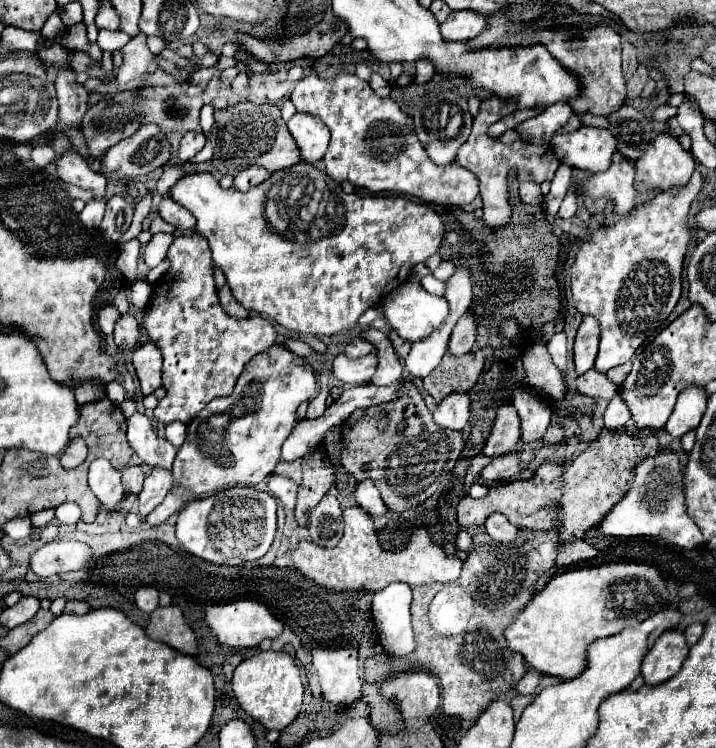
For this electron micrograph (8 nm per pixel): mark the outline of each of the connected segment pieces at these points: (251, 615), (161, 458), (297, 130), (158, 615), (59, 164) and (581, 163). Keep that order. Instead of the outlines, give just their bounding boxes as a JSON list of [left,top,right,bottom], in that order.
[[206,601,284,649],[128,413,176,469],[288,113,330,163],[146,605,198,657],[56,149,106,199],[552,127,616,173]]

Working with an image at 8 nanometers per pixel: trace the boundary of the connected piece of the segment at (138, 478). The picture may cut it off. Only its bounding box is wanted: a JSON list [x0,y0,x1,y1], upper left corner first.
[122,465,144,495]

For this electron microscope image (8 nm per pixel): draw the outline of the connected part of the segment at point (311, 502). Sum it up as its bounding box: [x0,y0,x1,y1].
[274,451,334,527]

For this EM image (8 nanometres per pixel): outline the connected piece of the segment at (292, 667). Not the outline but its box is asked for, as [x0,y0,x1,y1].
[232,651,304,731]

